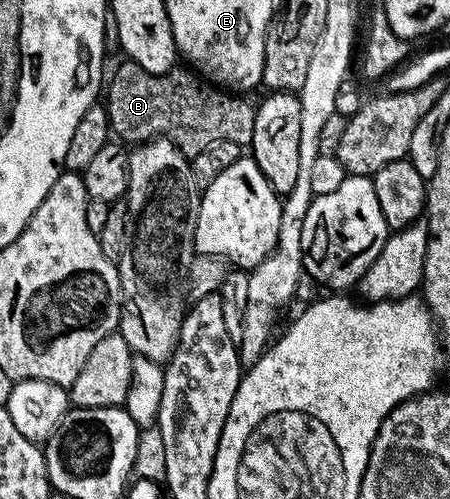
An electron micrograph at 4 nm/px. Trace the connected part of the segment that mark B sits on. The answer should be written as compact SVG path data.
M122 60L114 75L111 78L109 75L104 90L111 131L126 144L149 142L155 136L167 138L187 156L204 152L208 144L220 140L232 140L243 148L249 147L252 106L242 99L245 97L203 80L193 69L185 69L149 74L140 64Z

